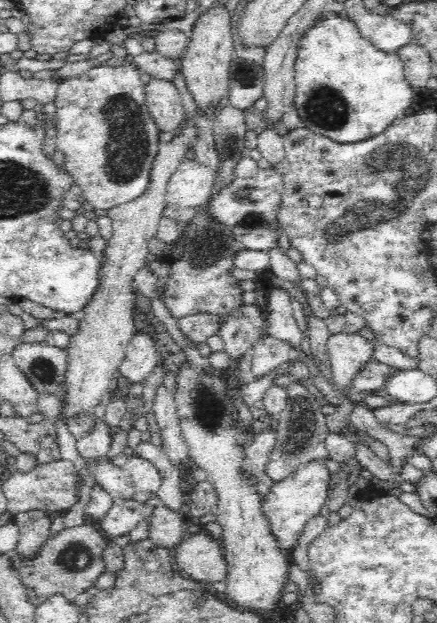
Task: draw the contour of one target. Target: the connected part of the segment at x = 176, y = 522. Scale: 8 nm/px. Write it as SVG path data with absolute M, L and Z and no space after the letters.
M165 505L155 506L149 518L149 536L154 545L174 550L187 536L183 532L184 514L177 514Z

